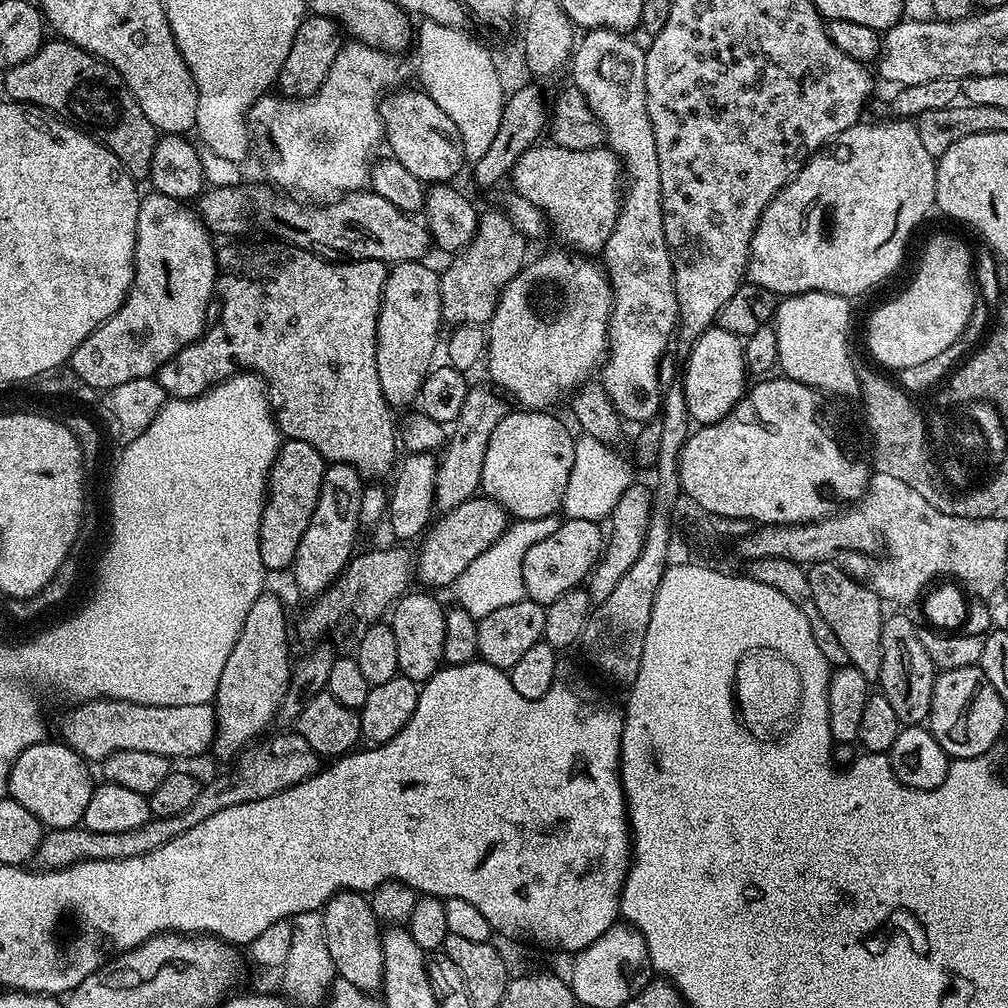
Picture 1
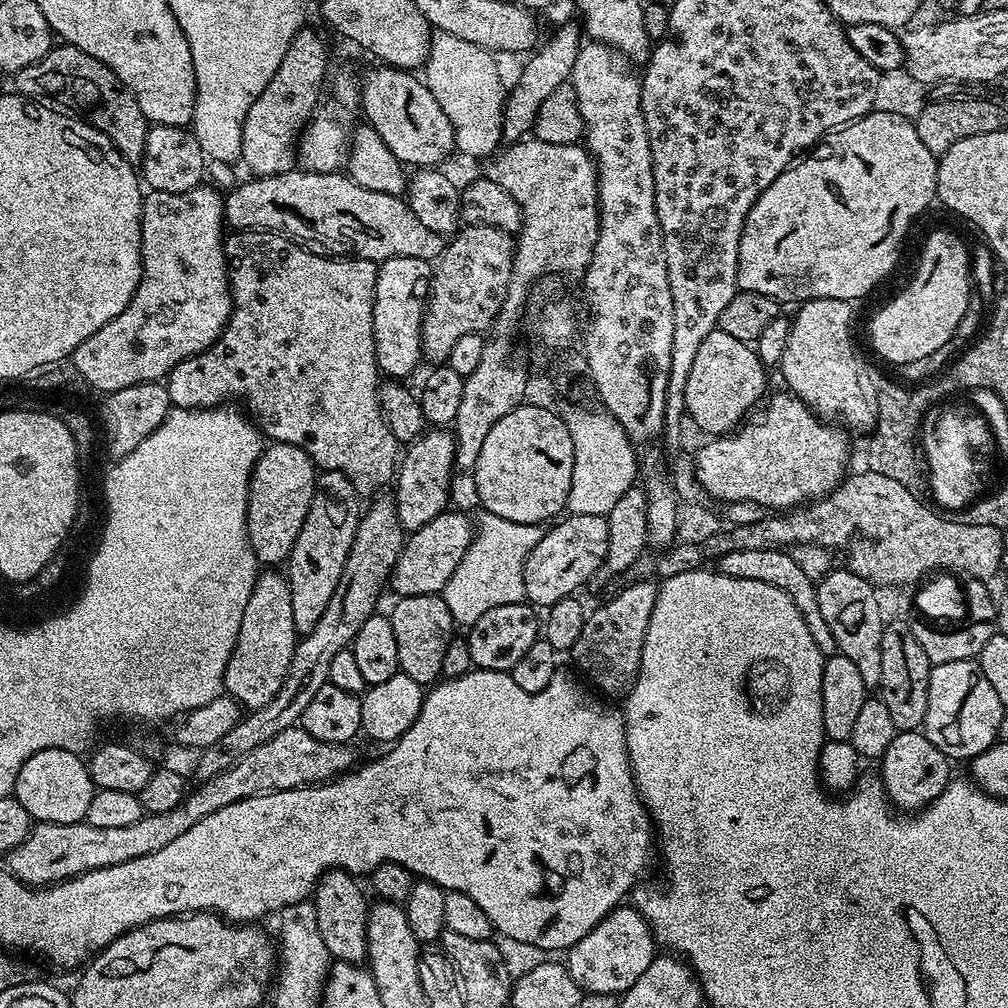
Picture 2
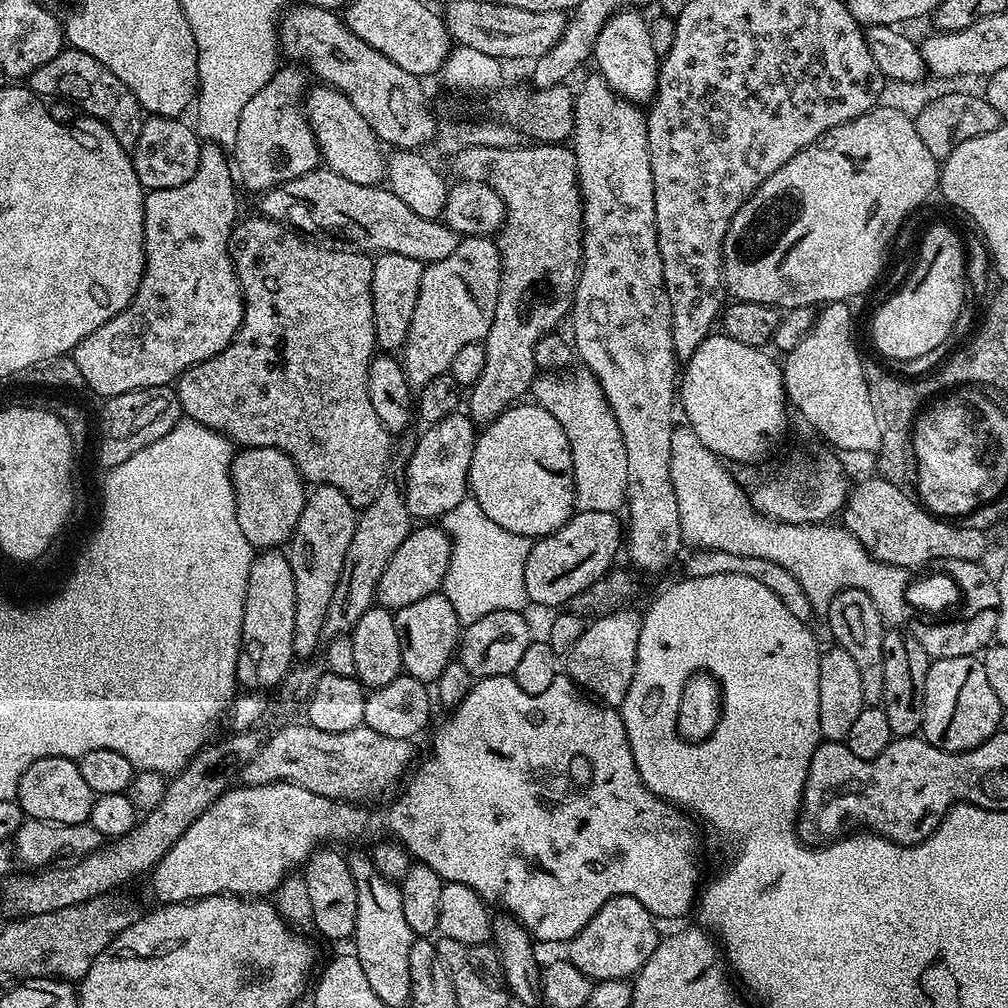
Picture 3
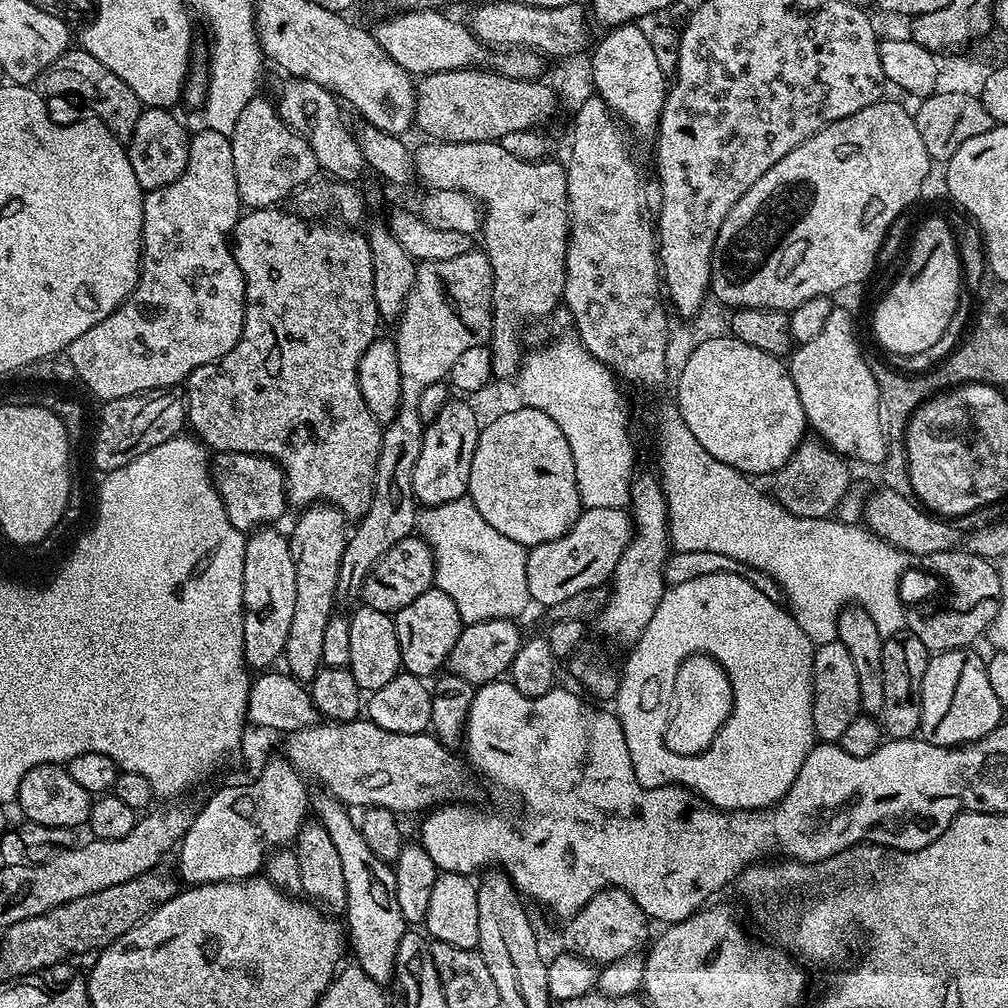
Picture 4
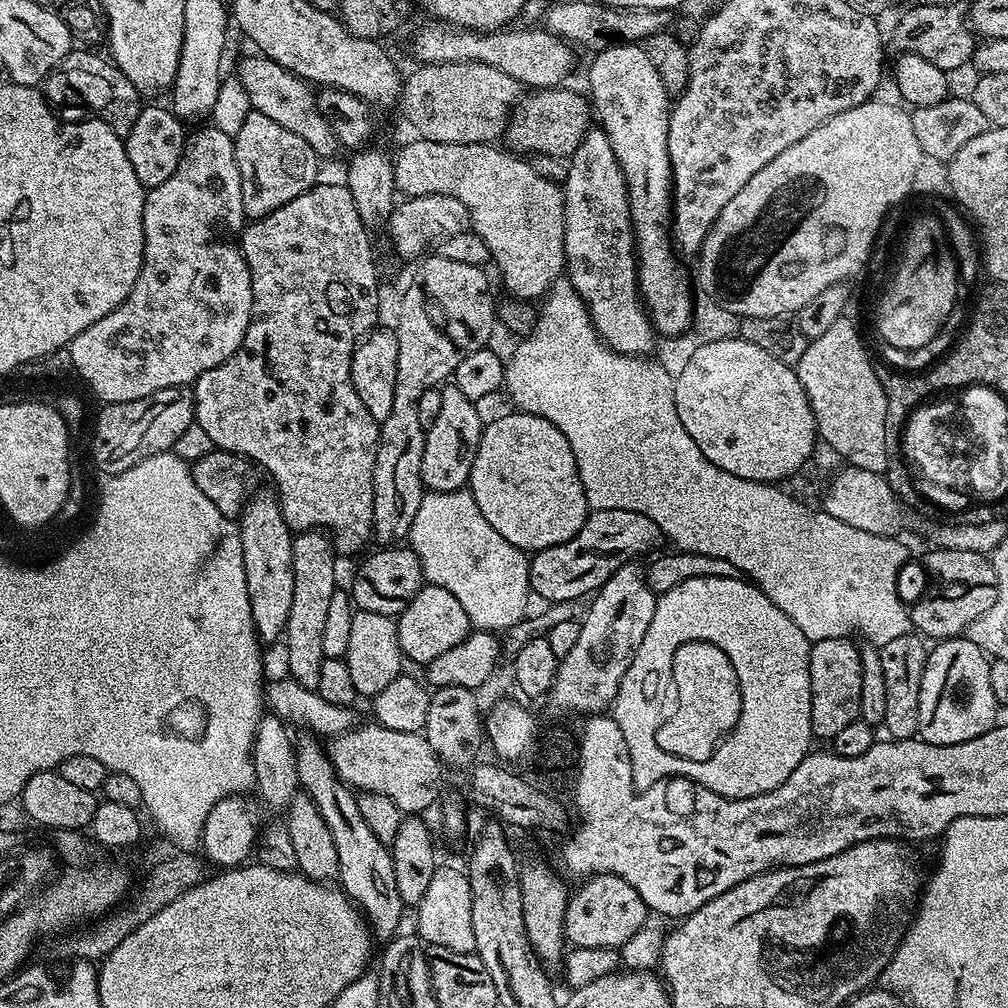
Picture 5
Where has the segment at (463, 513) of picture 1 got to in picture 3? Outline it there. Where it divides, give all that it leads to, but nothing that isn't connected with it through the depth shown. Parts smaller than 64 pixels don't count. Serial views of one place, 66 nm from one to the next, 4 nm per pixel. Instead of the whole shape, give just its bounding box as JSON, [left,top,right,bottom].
[375,522,452,610]

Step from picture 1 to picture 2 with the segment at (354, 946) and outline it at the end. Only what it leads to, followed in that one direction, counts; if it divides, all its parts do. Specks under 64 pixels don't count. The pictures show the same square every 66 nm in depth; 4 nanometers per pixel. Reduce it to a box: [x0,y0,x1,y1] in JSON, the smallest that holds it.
[311,868,370,965]

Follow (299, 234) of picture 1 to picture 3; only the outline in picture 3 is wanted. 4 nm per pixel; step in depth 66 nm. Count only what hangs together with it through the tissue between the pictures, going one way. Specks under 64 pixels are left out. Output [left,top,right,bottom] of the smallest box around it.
[259,166,462,266]

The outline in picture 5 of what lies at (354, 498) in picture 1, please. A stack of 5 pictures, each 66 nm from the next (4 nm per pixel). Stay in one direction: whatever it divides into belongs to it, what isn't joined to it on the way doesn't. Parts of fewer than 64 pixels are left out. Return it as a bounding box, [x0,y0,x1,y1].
[282,530,338,690]

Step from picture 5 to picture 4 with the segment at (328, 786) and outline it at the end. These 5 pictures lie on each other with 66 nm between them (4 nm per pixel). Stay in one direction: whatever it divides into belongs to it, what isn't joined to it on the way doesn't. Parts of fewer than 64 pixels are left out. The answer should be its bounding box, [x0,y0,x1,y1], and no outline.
[310,790,406,986]

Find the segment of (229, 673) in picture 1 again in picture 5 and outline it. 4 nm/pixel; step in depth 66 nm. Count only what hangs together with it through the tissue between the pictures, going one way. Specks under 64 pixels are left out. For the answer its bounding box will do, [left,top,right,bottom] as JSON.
[238,491,294,642]

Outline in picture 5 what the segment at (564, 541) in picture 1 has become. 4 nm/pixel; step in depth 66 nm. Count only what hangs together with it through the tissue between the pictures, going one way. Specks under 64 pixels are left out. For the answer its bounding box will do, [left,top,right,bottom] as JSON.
[528,510,662,602]

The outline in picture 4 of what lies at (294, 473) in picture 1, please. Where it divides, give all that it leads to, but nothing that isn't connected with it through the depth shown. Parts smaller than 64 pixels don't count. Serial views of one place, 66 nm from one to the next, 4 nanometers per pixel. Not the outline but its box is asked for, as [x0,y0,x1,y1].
[210,452,289,534]

